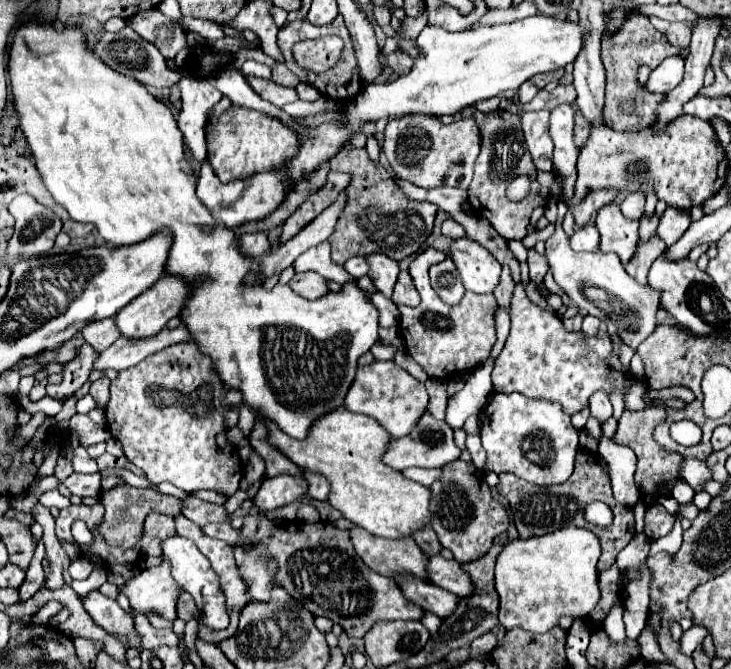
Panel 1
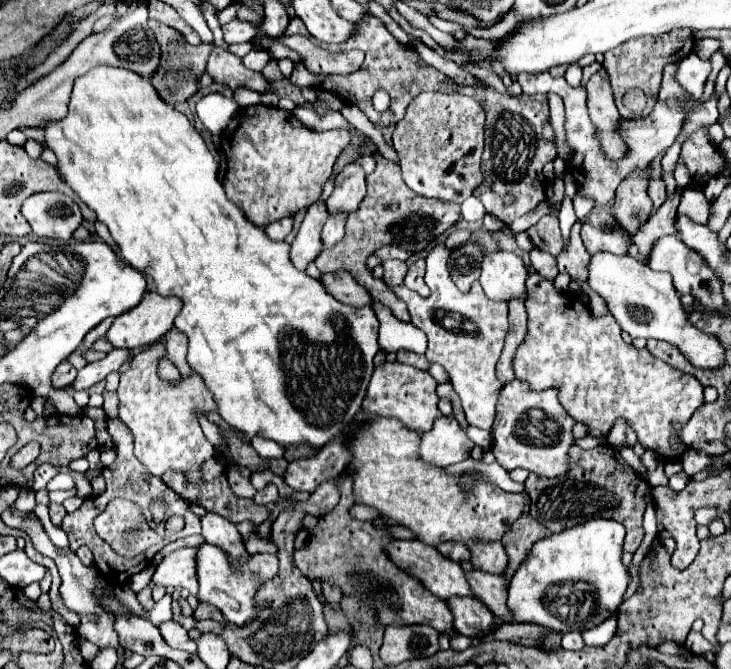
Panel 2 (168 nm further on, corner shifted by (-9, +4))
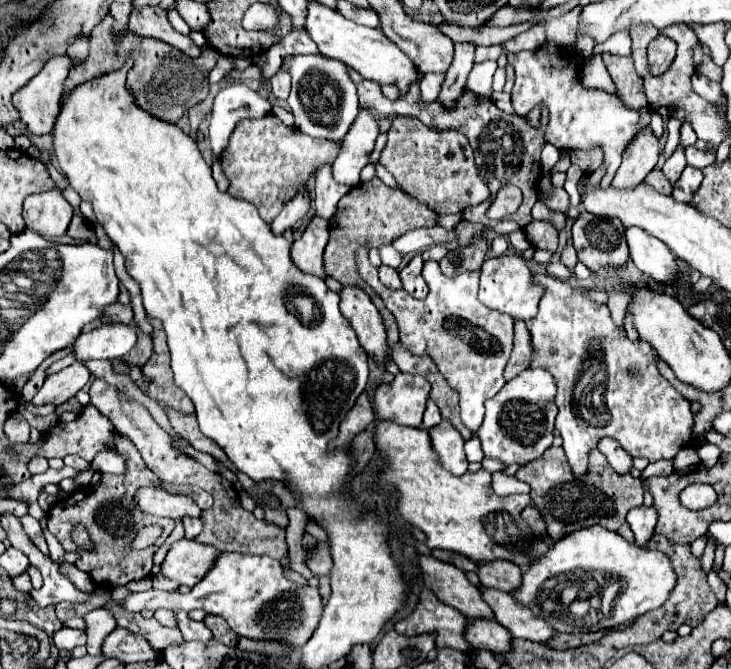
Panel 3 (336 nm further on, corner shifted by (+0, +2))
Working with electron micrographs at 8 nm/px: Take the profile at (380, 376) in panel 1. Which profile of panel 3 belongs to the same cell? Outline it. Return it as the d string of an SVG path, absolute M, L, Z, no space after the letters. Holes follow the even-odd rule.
M399 372L391 384L381 382L373 392L373 406L381 420L419 428L423 422L429 382L423 376Z

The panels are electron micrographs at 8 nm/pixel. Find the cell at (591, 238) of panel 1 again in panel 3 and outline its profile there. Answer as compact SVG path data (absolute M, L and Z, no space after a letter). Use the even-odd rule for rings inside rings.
M581 212L573 222L571 232L579 260L593 272L607 264L623 266L629 260L625 230L619 230L609 220L601 220L589 212Z

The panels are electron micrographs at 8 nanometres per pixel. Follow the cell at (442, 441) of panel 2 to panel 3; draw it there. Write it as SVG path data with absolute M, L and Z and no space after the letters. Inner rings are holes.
M441 420L437 426L429 428L431 436L431 448L437 454L439 464L453 472L455 476L467 472L467 458L463 450L463 436L457 432L457 428L449 420Z

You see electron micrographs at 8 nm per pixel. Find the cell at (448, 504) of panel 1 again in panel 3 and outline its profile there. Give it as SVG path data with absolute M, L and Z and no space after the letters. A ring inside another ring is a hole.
M491 560L489 564L479 564L477 576L483 586L503 592L513 592L521 584L521 570L507 560Z

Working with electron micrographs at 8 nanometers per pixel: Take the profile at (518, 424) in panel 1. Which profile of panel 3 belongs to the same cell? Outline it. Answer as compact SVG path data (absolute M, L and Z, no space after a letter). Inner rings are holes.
M527 370L517 378L507 382L495 398L485 404L485 420L477 430L481 438L485 458L495 458L503 464L519 464L525 466L551 446L553 430L555 430L555 380L545 370Z

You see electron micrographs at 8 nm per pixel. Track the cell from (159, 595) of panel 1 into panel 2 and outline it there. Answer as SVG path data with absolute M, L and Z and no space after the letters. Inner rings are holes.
M178 548L172 554L168 554L156 568L152 582L174 590L186 588L192 596L196 596L198 594L196 552L198 548Z

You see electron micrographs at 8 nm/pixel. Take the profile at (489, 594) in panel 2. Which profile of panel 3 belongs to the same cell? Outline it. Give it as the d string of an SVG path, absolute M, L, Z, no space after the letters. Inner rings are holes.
M479 586L479 592L483 600L489 604L489 608L493 610L495 620L501 626L505 626L513 638L525 638L543 644L551 636L555 636L555 630L543 618L537 618L529 608L515 602L511 594L483 586Z

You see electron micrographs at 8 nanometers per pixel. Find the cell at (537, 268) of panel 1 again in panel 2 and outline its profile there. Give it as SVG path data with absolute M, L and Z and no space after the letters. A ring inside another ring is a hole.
M544 216L536 226L528 228L528 236L540 250L546 250L554 256L564 248L564 240L558 228L558 218L554 216Z

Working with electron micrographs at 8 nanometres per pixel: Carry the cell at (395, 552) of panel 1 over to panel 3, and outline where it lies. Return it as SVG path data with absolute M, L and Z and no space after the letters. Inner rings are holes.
M419 556L419 566L425 586L431 588L443 604L457 608L467 618L493 618L491 608L483 602L481 592L469 584L463 570L433 556Z

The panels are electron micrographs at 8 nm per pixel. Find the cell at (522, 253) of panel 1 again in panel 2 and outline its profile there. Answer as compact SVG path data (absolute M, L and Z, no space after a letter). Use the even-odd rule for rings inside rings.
M530 274L530 278L528 278L528 300L526 300L526 310L528 310L528 334L526 334L526 340L524 340L524 344L518 348L516 358L514 358L514 372L516 372L516 378L518 378L518 380L530 382L534 390L558 388L558 390L560 390L558 398L560 398L560 402L564 404L566 412L568 412L576 422L586 424L588 436L594 436L594 438L606 436L606 434L610 432L610 428L614 426L614 422L622 418L622 420L626 420L628 426L636 432L638 442L640 442L646 450L652 450L652 452L656 452L656 454L660 454L660 456L670 456L670 454L672 454L672 450L670 450L670 438L672 438L672 434L678 436L678 452L682 454L682 452L686 450L684 442L680 442L680 428L688 422L688 418L694 414L694 410L698 408L698 404L704 402L704 400L702 400L702 384L700 384L696 378L692 378L692 376L688 376L688 374L680 374L680 372L668 368L662 360L654 358L646 348L638 350L638 348L634 348L632 344L626 344L626 342L622 340L622 336L620 336L620 324L614 320L614 316L612 316L610 312L606 312L604 316L594 316L594 314L590 312L590 308L588 308L584 302L581 302L575 294L556 290L556 288L554 288L554 280L548 280L548 278L540 276L540 274Z

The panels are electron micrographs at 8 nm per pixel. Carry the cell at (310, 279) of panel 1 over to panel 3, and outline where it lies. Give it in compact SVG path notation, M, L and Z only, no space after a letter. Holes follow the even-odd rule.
M343 286L339 292L341 314L351 322L363 350L379 364L387 362L387 334L383 320L369 300L369 296L357 286Z

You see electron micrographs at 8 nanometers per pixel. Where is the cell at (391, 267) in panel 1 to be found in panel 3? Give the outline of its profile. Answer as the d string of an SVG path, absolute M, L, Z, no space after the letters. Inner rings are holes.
M379 266L379 278L385 286L389 288L401 288L401 280L399 280L399 274L395 268L389 268L389 266Z

